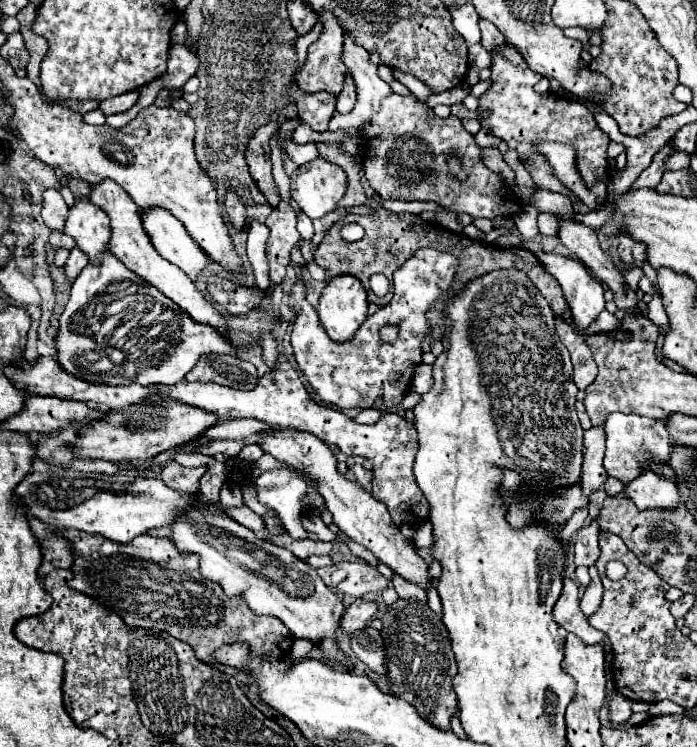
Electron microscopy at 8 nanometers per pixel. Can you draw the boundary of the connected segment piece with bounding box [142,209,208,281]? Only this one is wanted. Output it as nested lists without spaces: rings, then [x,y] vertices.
[[[162,209],[146,211],[146,215],[142,213],[142,223],[156,251],[170,263],[178,265],[192,281],[198,281],[208,259],[206,253],[190,239],[184,225],[172,213]]]

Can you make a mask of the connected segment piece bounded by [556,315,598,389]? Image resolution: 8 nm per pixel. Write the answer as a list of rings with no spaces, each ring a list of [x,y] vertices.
[[[556,315],[556,331],[572,355],[576,387],[586,389],[596,379],[596,371],[598,371],[592,351],[588,349],[584,337],[580,333],[576,333],[576,329],[572,325],[568,325],[560,315]]]

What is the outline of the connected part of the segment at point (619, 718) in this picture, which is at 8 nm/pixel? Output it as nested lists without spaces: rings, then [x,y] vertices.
[[[616,693],[610,701],[610,717],[614,723],[624,723],[630,719],[632,715],[632,709],[630,709],[630,701],[626,697],[622,697],[620,693]]]

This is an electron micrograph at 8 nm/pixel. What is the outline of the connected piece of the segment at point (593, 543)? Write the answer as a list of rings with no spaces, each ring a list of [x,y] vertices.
[[[592,521],[590,527],[582,527],[578,533],[576,533],[576,541],[574,541],[574,551],[576,551],[576,565],[594,565],[598,555],[600,555],[600,549],[598,549],[598,527],[596,521]]]

